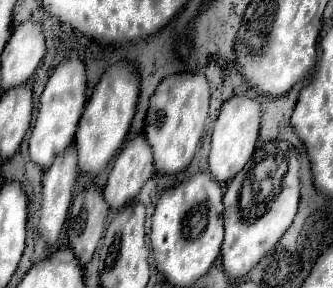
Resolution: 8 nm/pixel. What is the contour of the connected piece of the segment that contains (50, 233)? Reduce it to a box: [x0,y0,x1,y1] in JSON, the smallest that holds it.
[39,147,79,243]

